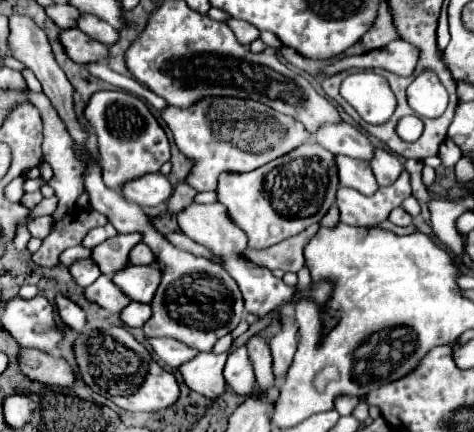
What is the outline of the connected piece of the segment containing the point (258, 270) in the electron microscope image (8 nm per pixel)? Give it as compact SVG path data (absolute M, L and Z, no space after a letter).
M219 202L205 204L205 206L191 204L177 214L177 222L179 222L179 228L185 236L195 240L197 244L203 244L205 248L211 250L211 254L215 254L221 260L221 266L239 284L239 290L245 300L245 310L249 314L255 314L257 318L265 318L271 312L281 312L287 304L293 302L293 296L297 290L295 286L287 286L281 278L273 276L273 272L269 268L257 266L251 260L241 256L241 252L247 246L247 238L241 228L237 228L237 226L233 226L233 222L229 222L229 216L225 214L225 206L221 206Z

